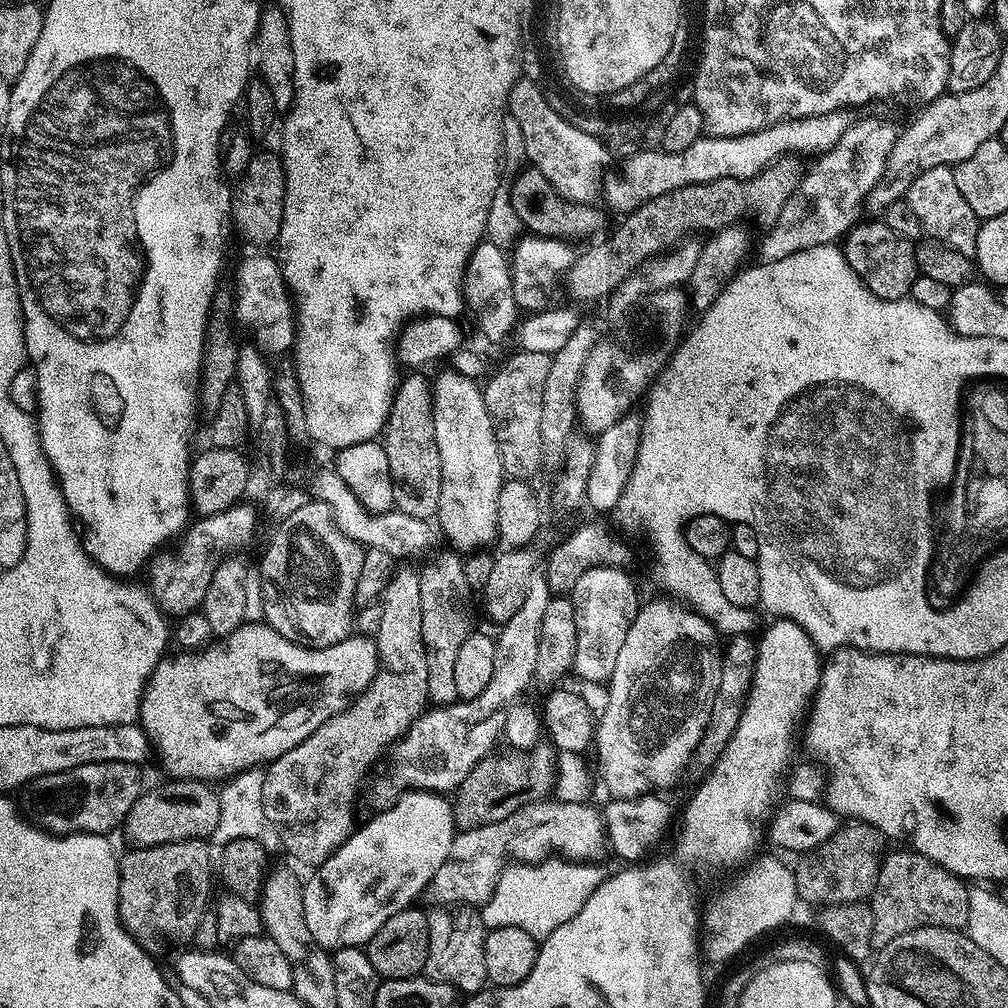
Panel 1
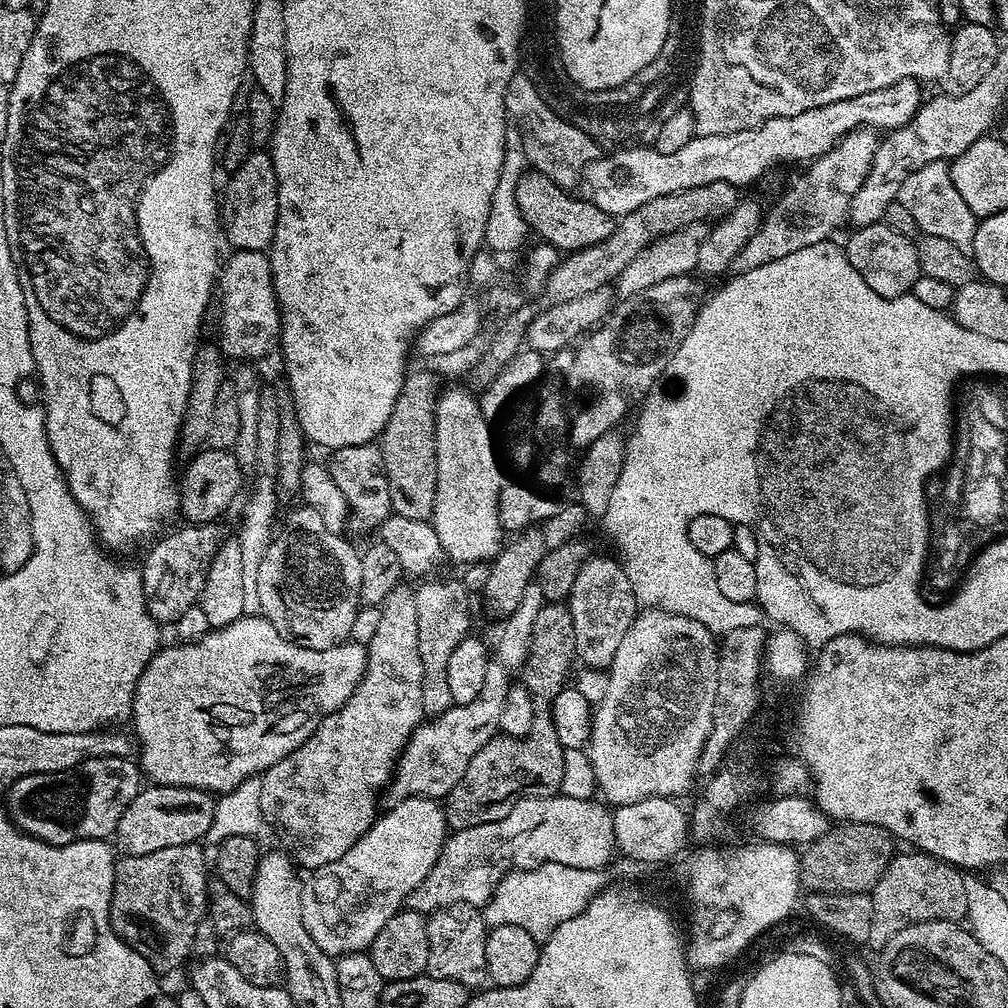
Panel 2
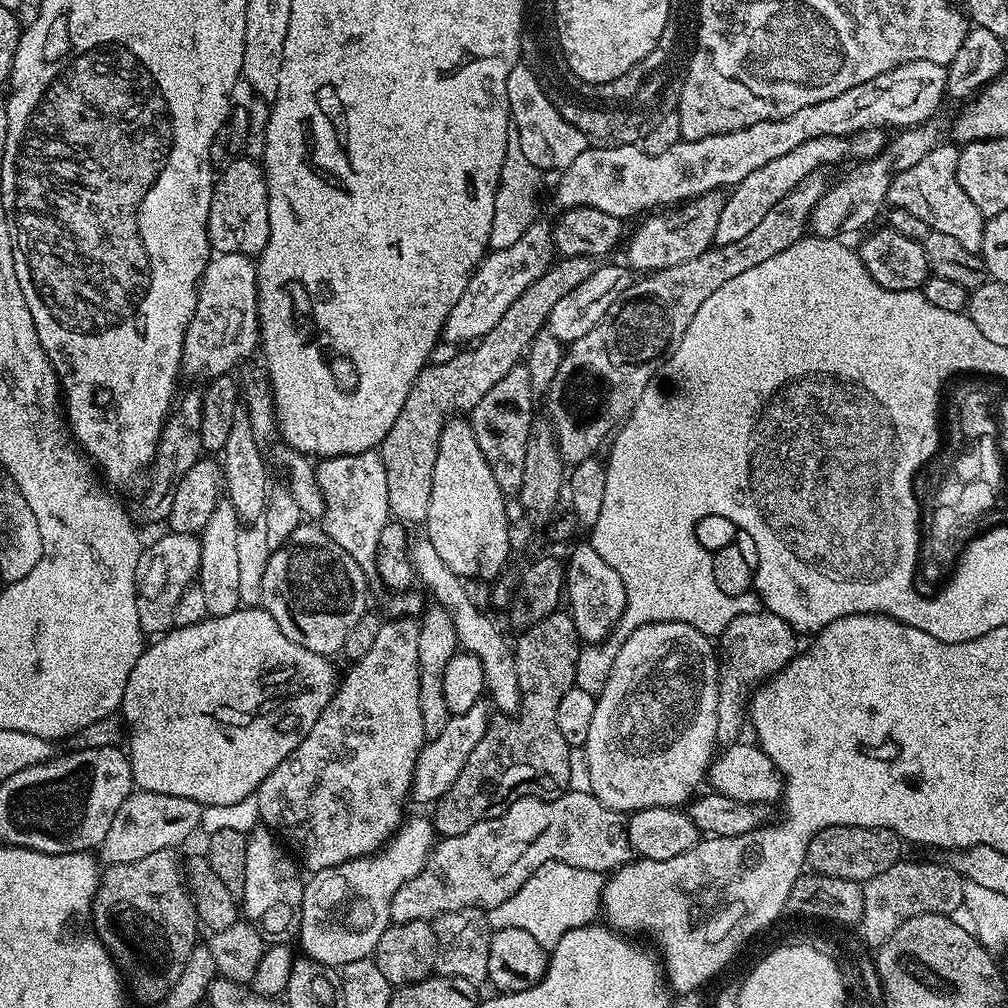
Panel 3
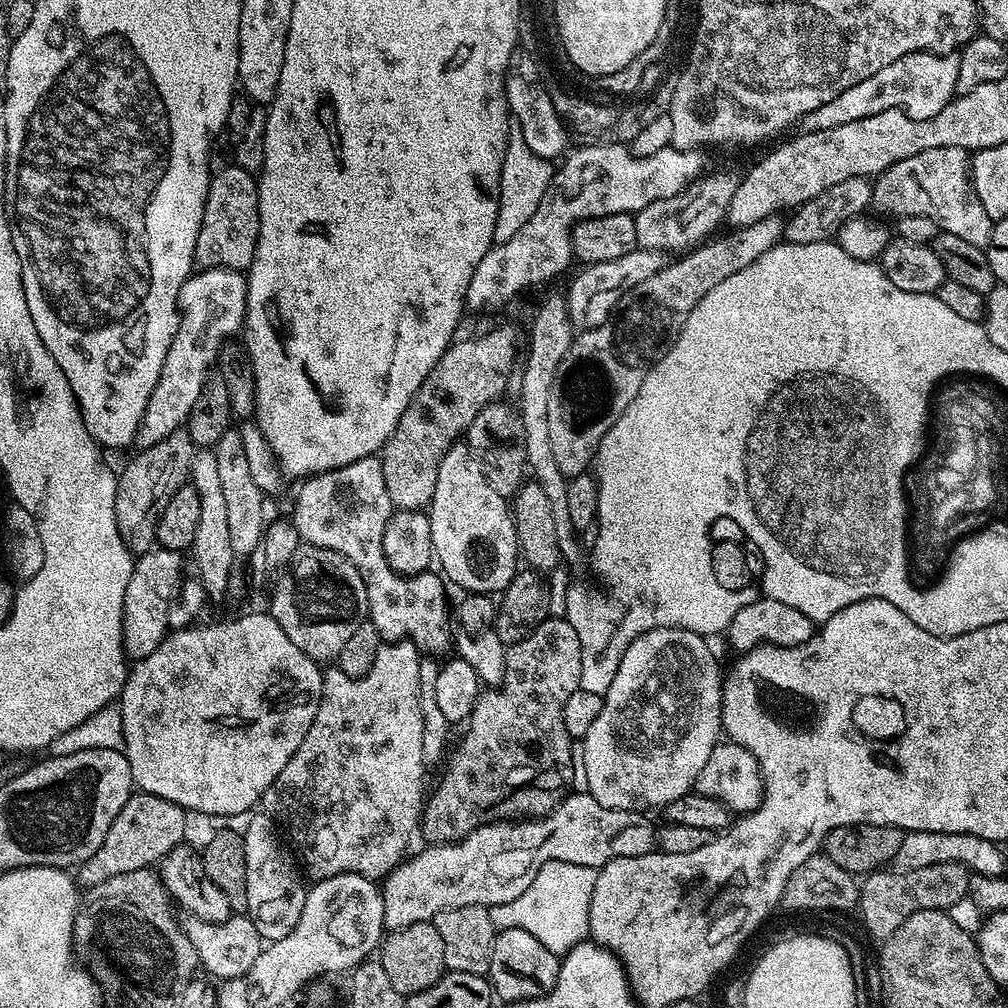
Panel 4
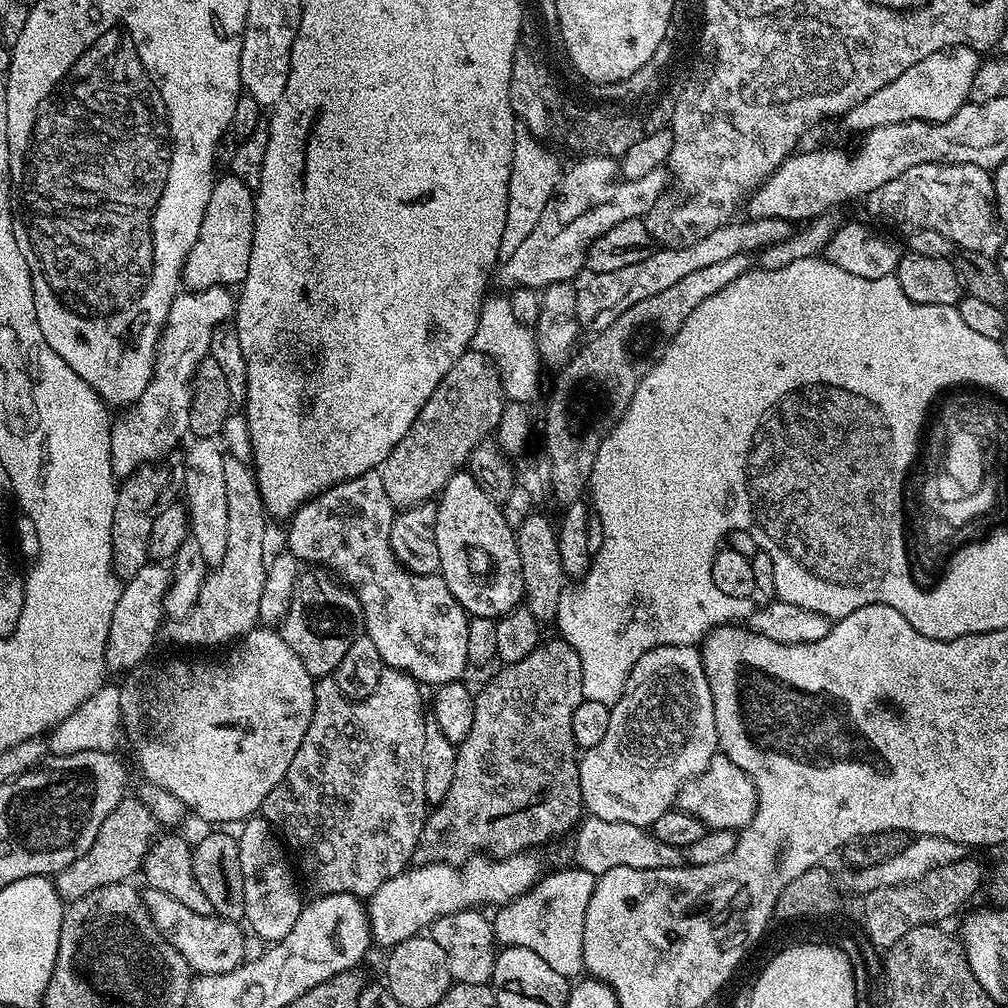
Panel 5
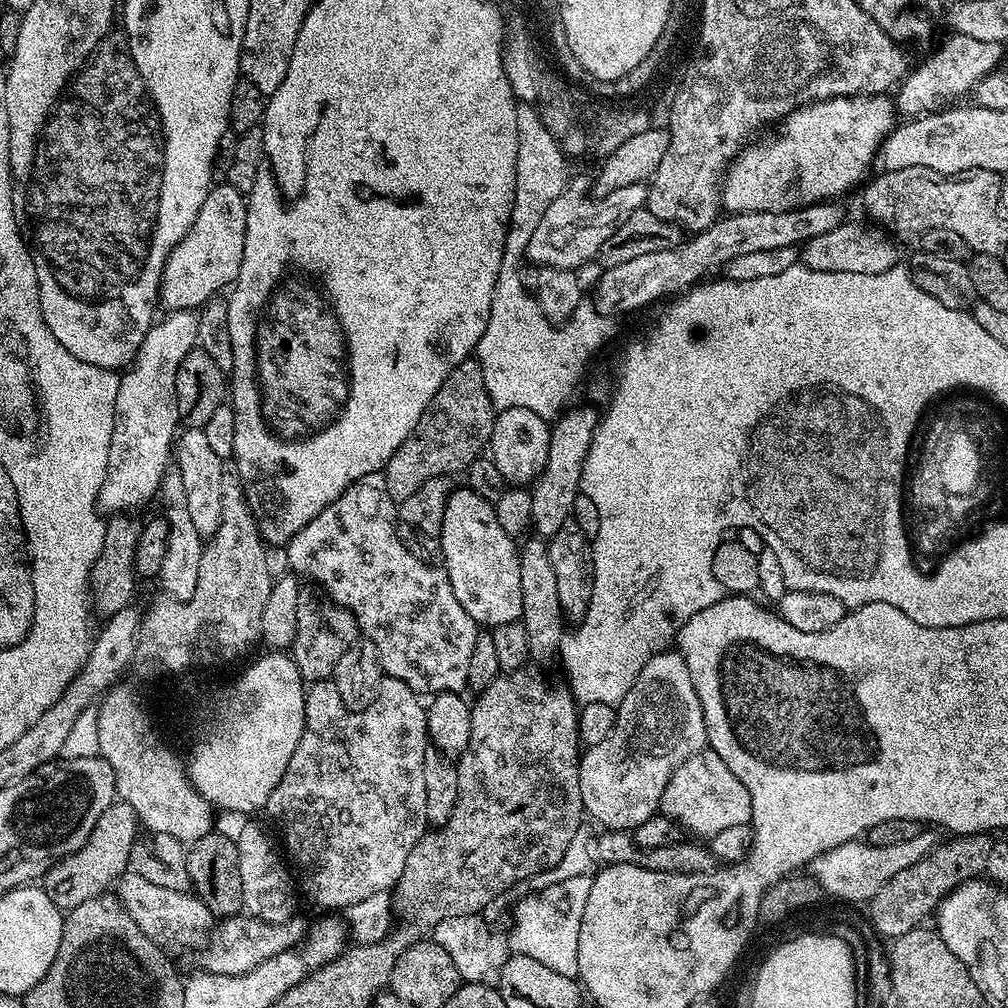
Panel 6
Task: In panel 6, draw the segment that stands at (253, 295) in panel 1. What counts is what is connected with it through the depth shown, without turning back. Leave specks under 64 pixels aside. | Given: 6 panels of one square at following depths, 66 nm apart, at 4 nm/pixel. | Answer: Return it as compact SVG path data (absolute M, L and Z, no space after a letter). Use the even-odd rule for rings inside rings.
M192 310L169 311L166 316L165 320L157 319L148 329L135 360L120 376L118 398L114 402L114 430L110 434L108 473L98 501L99 511L104 514L127 513L131 488L140 488L142 499L148 500L151 496L153 499L159 491L160 479L170 466L170 455L182 424L174 398L176 375L182 358L197 347L198 316Z

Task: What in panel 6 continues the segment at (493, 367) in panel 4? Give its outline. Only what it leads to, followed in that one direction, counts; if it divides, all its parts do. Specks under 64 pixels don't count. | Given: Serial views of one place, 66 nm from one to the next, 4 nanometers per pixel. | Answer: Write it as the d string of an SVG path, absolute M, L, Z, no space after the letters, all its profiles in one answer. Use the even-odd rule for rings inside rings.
M472 358L463 360L449 374L446 382L442 382L442 386L438 386L438 394L434 394L430 406L426 406L422 418L418 418L418 426L414 426L414 430L406 438L406 442L402 442L402 446L398 446L398 450L394 450L394 454L384 465L382 475L390 498L397 502L405 500L410 498L410 494L414 494L420 489L422 482L426 482L430 478L447 477L448 472L463 473L468 465L473 464L489 447L497 413L497 409L493 408L490 402L490 394L486 394L486 382L482 378L480 365Z

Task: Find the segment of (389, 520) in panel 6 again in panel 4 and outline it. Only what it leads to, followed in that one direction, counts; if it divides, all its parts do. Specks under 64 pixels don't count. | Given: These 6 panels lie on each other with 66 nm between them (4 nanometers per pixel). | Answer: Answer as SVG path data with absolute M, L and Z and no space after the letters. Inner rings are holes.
M367 456L350 466L309 476L301 484L304 485L296 496L296 509L290 514L291 524L304 544L337 552L362 574L368 599L367 619L377 628L381 641L408 641L432 658L440 658L447 648L451 649L454 629L448 617L445 581L432 570L419 576L400 576L386 562L382 534L394 509L390 494L386 494L386 478L382 478L379 459Z

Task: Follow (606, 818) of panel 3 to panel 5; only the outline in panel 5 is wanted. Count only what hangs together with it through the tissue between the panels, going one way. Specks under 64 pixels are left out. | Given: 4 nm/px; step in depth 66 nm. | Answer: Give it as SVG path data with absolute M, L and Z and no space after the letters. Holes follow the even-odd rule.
M594 815L581 819L570 839L572 856L576 859L573 860L575 867L584 868L596 877L618 866L630 866L634 870L662 870L681 867L686 860L681 849L666 846L666 842L658 842L658 838L648 828L630 826L630 822L606 822L606 818ZM532 850L493 859L488 854L471 856L459 866L455 864L416 864L388 879L367 899L368 924L373 943L390 950L406 938L419 936L431 929L438 918L460 912L464 908L483 909L483 904L503 906L523 896L542 875L540 860Z

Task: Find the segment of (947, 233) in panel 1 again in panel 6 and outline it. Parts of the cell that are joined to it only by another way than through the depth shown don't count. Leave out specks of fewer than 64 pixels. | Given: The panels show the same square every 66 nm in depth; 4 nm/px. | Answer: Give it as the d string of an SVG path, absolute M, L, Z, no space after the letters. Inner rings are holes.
M906 166L893 172L881 171L879 175L877 180L869 179L863 189L864 208L877 225L897 224L913 234L924 232L927 228L954 230L954 234L961 236L962 242L966 242L973 253L1003 253L1001 177L997 173L977 168L959 176L943 176L933 168Z

